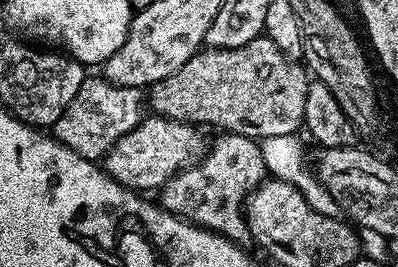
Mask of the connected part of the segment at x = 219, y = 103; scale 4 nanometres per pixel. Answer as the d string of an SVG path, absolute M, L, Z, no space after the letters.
M263 34L256 36L247 46L238 48L202 47L175 74L150 84L147 89L147 108L152 115L162 116L168 120L178 120L184 124L206 126L214 124L226 133L245 136L248 140L262 141L272 136L294 135L304 125L304 103L310 77L306 69L296 60L285 57L275 42L271 42Z

